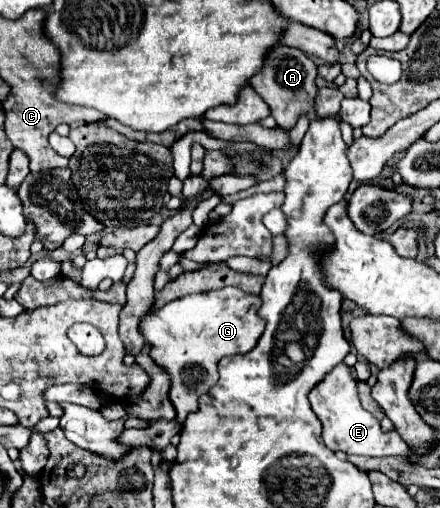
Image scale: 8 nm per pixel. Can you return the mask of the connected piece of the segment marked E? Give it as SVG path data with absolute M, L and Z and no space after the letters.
M344 362L338 364L314 390L310 392L310 404L322 422L322 440L330 450L342 450L346 454L364 454L364 456L396 456L408 454L408 444L398 436L398 432L382 432L380 422L362 408L356 388L356 378L350 372L350 366Z

